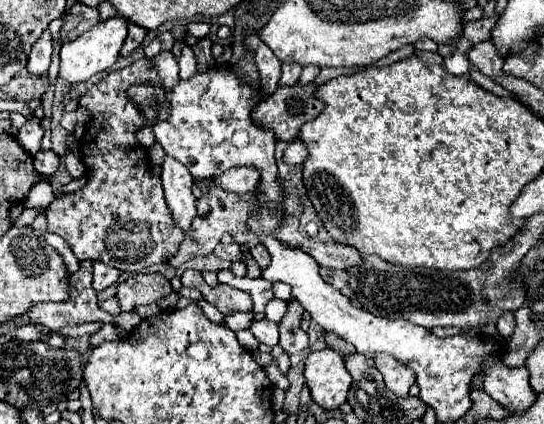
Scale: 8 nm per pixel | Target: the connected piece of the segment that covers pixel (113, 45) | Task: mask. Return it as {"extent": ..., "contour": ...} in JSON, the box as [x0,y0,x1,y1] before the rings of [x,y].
{"extent":[59,16,127,86],"contour":[[[113,16],[109,20],[95,24],[91,30],[87,30],[77,40],[63,44],[61,50],[59,50],[59,78],[67,86],[75,86],[75,84],[87,82],[95,74],[109,70],[119,58],[119,50],[123,46],[125,36],[127,36],[127,22],[121,16]]]}

